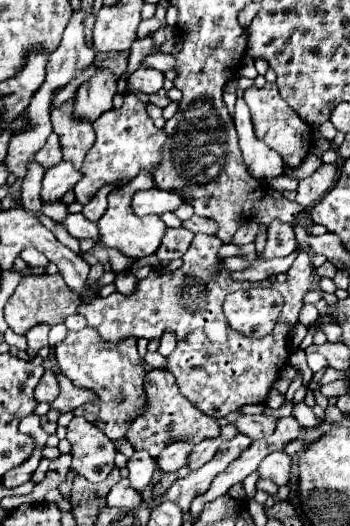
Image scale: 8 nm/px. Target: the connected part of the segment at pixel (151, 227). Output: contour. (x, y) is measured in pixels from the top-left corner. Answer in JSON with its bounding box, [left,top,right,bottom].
[97,171,165,259]

